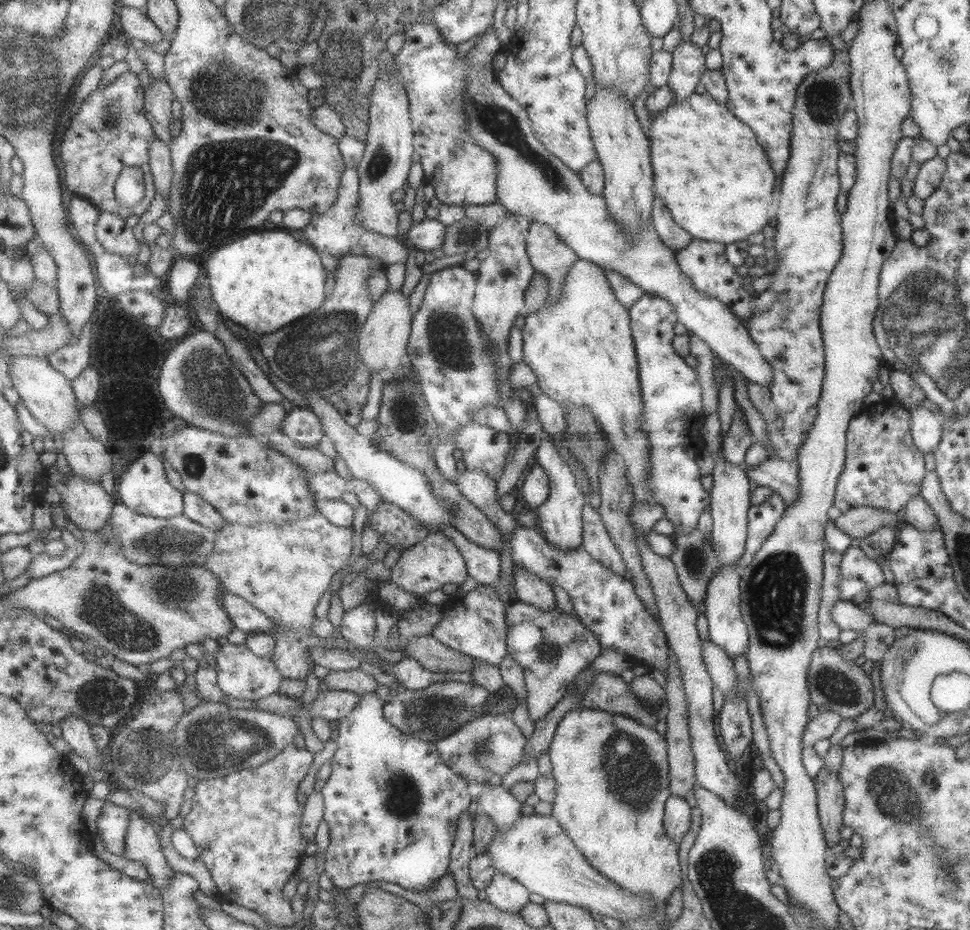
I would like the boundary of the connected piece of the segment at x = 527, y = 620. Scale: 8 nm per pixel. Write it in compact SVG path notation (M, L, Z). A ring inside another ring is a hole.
M519 601L508 608L507 624L509 655L524 673L528 714L536 724L562 702L571 682L575 682L577 674L593 662L602 646L579 616L567 615L559 608L546 612Z

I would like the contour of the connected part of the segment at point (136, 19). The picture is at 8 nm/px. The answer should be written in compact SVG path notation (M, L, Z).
M120 5L119 14L122 18L122 36L140 39L150 46L169 38L169 36L165 36L161 28L157 27L157 24L151 20L151 17L149 17L145 9Z

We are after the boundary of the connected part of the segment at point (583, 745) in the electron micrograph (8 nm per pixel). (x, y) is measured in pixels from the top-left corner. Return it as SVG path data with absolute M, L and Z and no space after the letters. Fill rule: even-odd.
M579 706L559 723L549 755L552 775L557 782L552 816L570 834L590 866L622 890L643 894L655 903L665 904L671 892L681 889L683 880L678 859L679 845L666 836L663 827L664 805L670 795L663 736L629 716Z

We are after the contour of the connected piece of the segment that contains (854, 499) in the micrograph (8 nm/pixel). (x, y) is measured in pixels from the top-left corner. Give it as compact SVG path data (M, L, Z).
M884 400L880 404L864 406L854 415L846 430L844 468L838 477L832 506L840 512L860 506L872 506L896 513L907 504L911 496L919 495L926 470L922 452L917 450L912 441L909 417L909 411L895 400Z

